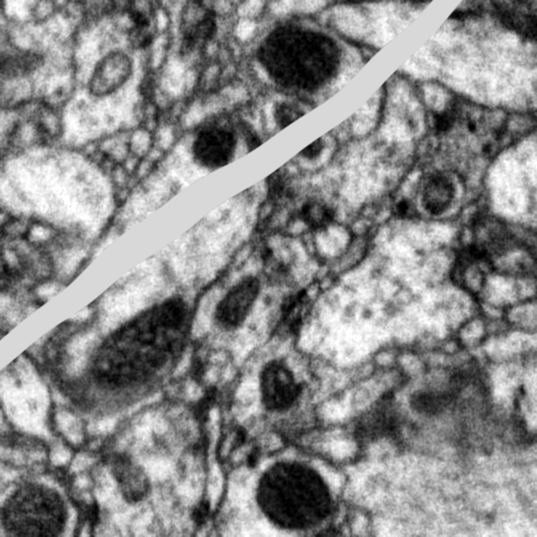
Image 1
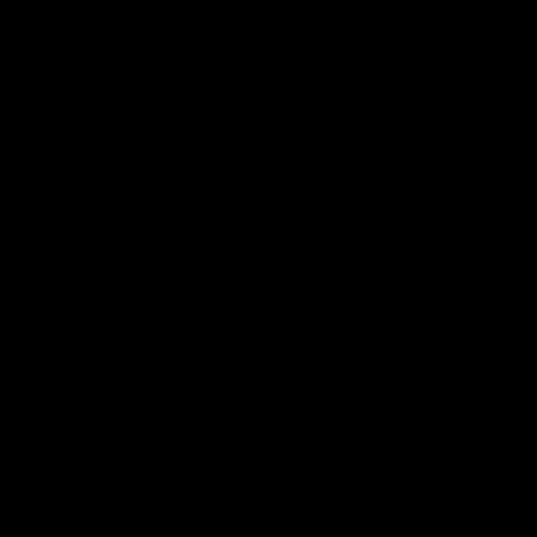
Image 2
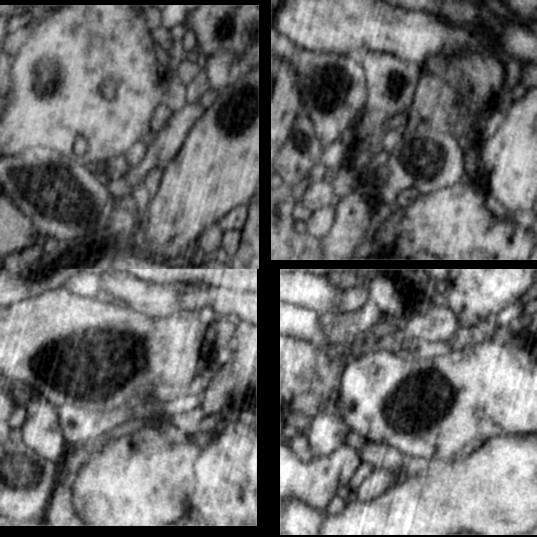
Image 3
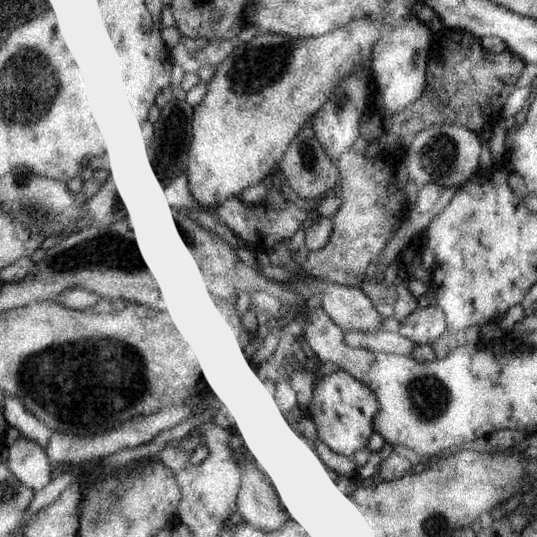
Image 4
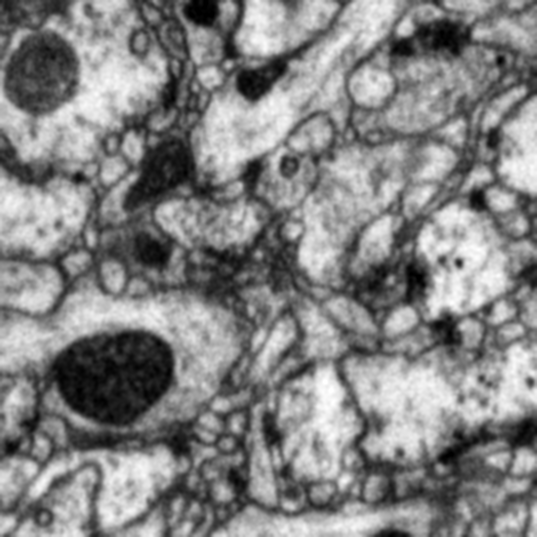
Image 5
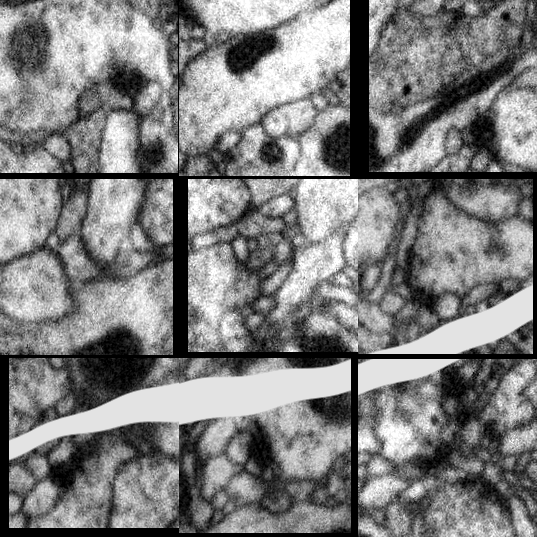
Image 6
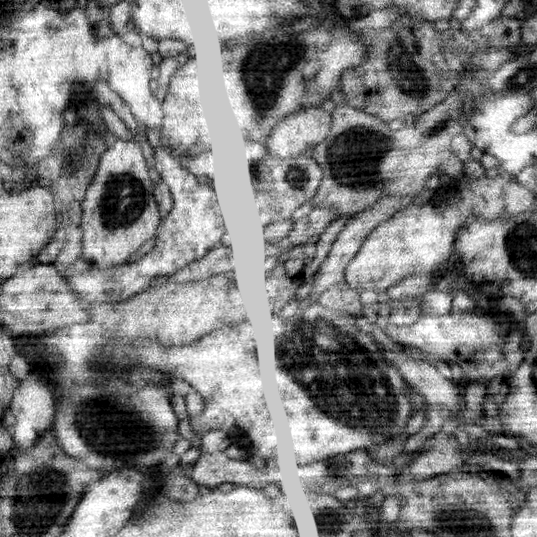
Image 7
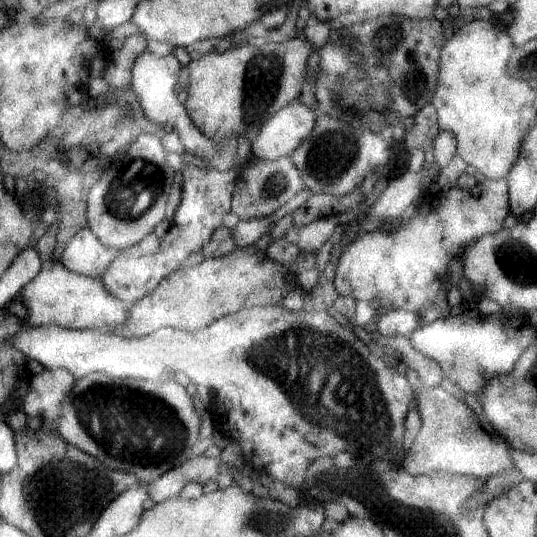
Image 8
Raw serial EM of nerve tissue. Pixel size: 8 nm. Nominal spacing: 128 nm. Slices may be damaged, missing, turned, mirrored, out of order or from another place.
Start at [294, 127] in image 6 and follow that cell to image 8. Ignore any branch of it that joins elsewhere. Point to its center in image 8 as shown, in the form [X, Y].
[288, 129]

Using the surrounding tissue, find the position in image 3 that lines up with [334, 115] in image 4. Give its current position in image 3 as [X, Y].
[318, 118]

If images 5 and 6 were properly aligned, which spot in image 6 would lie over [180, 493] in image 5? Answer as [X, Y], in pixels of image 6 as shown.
[179, 514]

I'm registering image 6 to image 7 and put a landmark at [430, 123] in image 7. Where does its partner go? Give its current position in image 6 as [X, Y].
[425, 108]

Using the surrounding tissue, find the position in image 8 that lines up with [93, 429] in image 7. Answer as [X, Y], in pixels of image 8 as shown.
[117, 427]

